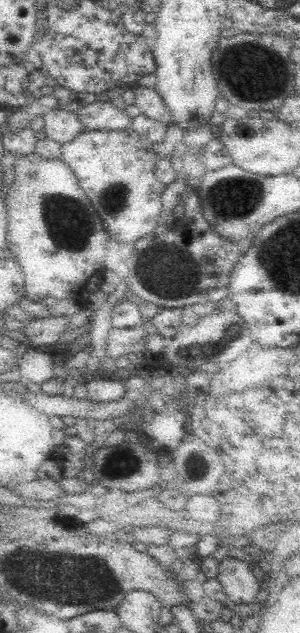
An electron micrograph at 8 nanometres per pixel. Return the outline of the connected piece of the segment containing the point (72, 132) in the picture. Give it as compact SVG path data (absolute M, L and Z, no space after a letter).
M52 103L49 112L37 125L42 127L50 140L59 142L62 146L87 132L84 124L79 120L78 111L63 110Z

